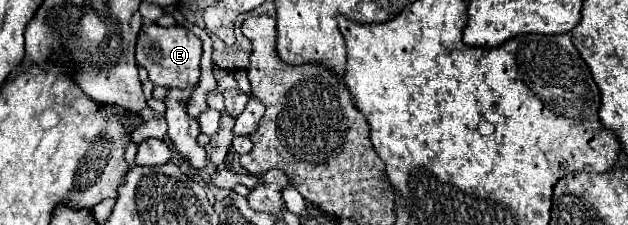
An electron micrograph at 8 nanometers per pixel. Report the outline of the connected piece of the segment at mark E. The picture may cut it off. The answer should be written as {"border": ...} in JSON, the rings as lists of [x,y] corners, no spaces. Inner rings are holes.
{"border":[[[156,23],[144,25],[140,35],[138,35],[138,43],[136,43],[136,61],[148,69],[150,81],[154,85],[162,85],[162,87],[194,87],[200,81],[200,57],[202,57],[202,43],[200,39],[180,27],[160,27]]]}

